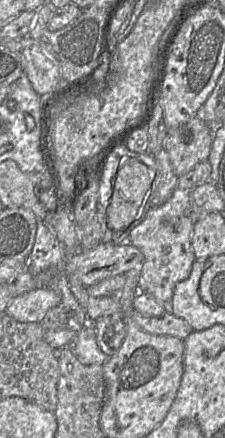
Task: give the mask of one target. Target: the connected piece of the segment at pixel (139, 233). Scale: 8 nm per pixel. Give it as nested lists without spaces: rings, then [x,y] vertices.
[[[176,188],[172,197],[163,205],[151,208],[144,220],[129,234],[128,242],[144,255],[140,271],[138,292],[151,294],[172,312],[171,301],[177,283],[188,279],[196,258],[191,244],[193,214],[191,211],[192,190]]]

